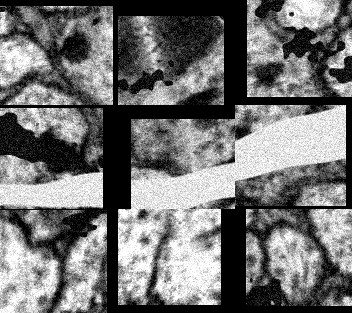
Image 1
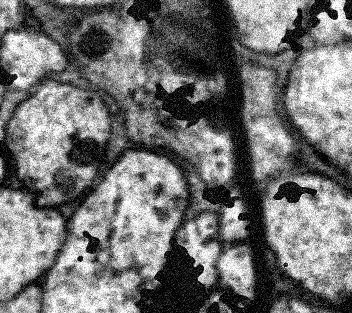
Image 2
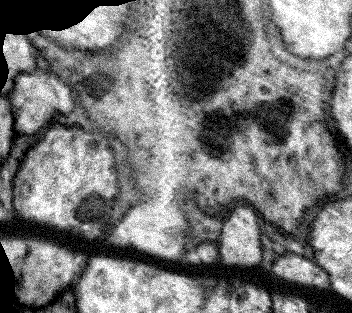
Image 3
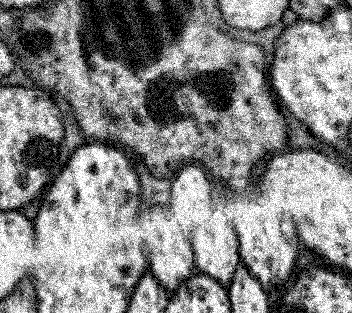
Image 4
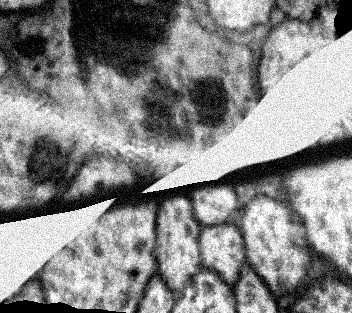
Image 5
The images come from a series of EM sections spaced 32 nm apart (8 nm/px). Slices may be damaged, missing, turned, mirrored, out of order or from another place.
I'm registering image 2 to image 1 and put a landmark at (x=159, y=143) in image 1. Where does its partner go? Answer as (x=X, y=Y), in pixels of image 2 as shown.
(x=154, y=123)

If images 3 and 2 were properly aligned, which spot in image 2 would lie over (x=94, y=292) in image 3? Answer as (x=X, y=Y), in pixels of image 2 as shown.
(x=62, y=285)

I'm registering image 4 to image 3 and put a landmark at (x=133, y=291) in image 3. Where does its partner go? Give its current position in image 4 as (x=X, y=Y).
(x=90, y=270)

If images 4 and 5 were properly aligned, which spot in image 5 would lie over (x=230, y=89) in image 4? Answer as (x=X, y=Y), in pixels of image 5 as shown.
(x=223, y=100)

